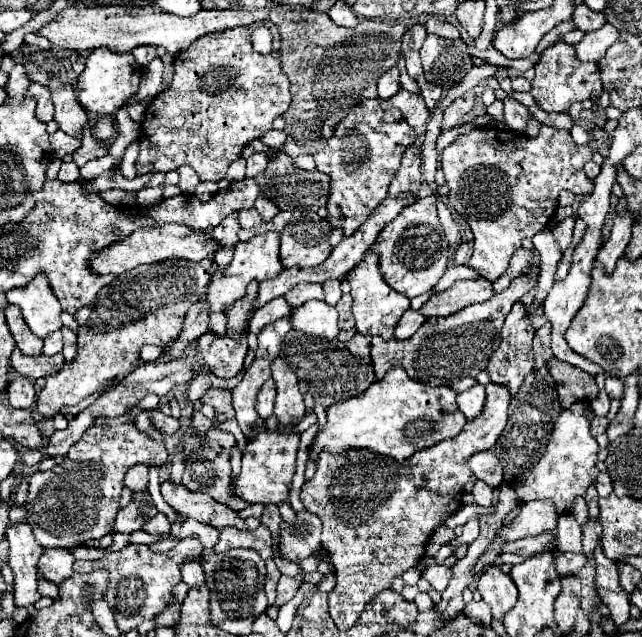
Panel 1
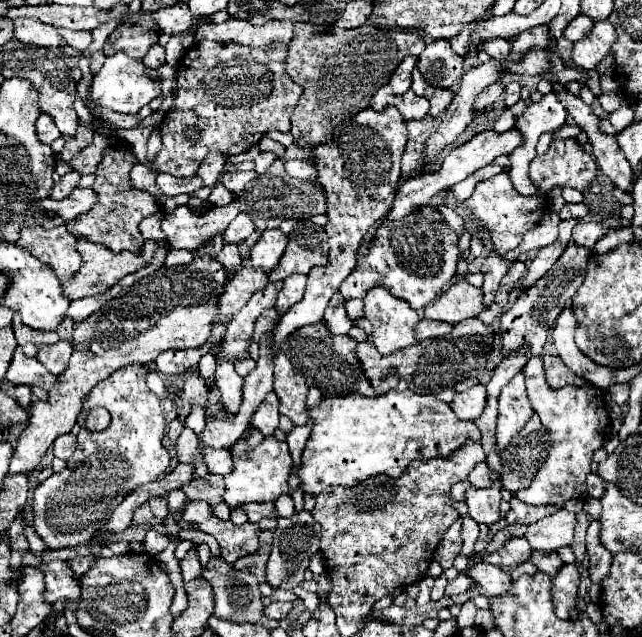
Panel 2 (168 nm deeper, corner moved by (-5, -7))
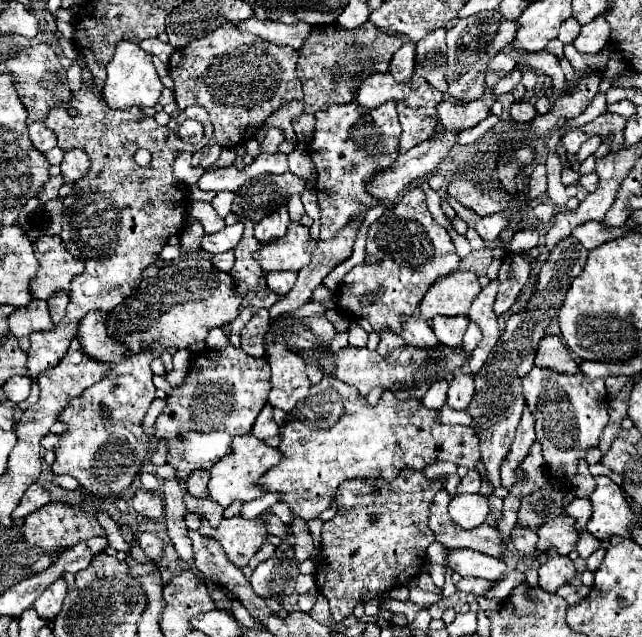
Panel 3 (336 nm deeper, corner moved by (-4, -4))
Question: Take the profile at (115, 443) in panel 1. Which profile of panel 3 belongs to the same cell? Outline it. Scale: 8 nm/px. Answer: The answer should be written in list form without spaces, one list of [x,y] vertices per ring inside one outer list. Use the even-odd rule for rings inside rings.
[[[92,312],[80,320],[78,338],[82,348],[96,360],[108,360],[114,366],[124,366],[124,370],[112,370],[102,378],[96,386],[90,386],[78,398],[72,398],[60,420],[68,426],[62,442],[56,446],[56,462],[52,464],[54,474],[68,474],[80,482],[80,492],[98,500],[106,500],[112,496],[122,496],[126,488],[130,488],[134,476],[140,472],[140,466],[148,458],[150,452],[150,434],[142,426],[148,406],[156,398],[152,384],[150,362],[154,354],[144,350],[140,354],[128,356],[122,342],[110,338],[106,334],[106,316],[100,312]],[[106,404],[110,408],[110,418],[104,420],[98,414],[98,406]]]

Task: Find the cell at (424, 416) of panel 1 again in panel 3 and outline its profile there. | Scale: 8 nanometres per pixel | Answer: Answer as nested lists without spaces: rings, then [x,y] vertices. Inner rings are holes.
[[[322,378],[316,386],[310,388],[310,394],[304,402],[296,404],[296,410],[288,414],[288,422],[280,428],[280,452],[284,454],[282,462],[268,470],[260,484],[270,492],[282,492],[282,502],[288,502],[292,512],[302,520],[312,520],[320,516],[332,504],[332,494],[348,478],[374,476],[392,480],[398,470],[414,468],[424,470],[434,462],[454,462],[456,466],[476,468],[480,462],[480,440],[468,426],[450,426],[438,422],[440,410],[428,410],[420,398],[400,400],[392,390],[386,390],[376,406],[370,406],[366,396],[362,396],[350,384],[344,384],[336,378]]]

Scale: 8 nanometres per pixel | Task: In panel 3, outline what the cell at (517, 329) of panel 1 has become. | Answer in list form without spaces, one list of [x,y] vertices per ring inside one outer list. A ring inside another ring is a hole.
[[[524,406],[524,412],[522,412],[522,420],[518,424],[518,430],[516,430],[516,436],[514,436],[514,442],[500,466],[500,476],[502,476],[502,484],[506,488],[512,486],[514,482],[514,470],[516,466],[520,466],[522,458],[526,458],[532,442],[534,442],[536,434],[534,434],[534,418],[532,418],[532,412],[528,410],[528,406]]]

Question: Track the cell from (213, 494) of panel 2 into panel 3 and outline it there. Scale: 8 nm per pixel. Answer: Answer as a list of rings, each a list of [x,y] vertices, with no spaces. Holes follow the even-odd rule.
[[[186,492],[184,504],[186,504],[188,510],[192,510],[192,512],[200,514],[202,518],[206,518],[206,520],[210,522],[210,526],[218,526],[218,524],[222,522],[222,518],[224,518],[224,516],[222,516],[224,508],[222,508],[216,500],[212,500],[210,496],[200,498],[200,496],[192,496],[190,492]]]

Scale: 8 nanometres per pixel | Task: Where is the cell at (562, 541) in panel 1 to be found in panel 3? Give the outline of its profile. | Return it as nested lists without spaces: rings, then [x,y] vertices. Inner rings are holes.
[[[576,498],[566,508],[566,514],[576,520],[576,530],[582,532],[586,528],[586,522],[592,518],[592,504],[590,504],[588,498],[582,498],[582,500]]]

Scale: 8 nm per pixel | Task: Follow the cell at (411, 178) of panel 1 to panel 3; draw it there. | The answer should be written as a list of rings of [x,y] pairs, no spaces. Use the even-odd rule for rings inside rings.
[[[398,104],[398,118],[402,124],[402,138],[398,146],[400,154],[428,138],[438,124],[434,108],[408,108],[404,104]]]

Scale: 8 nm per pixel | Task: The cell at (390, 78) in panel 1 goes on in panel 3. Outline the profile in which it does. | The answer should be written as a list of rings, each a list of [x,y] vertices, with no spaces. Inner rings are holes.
[[[404,44],[400,50],[396,50],[390,62],[390,74],[394,76],[396,82],[406,82],[414,74],[414,58],[416,58],[414,44]]]

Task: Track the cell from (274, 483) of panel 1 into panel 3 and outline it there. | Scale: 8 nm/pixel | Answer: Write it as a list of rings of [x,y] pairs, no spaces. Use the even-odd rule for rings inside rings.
[[[246,434],[246,436],[236,436],[232,440],[232,452],[226,454],[220,462],[216,462],[216,466],[210,468],[210,482],[208,482],[208,494],[210,498],[214,498],[220,506],[230,506],[234,500],[240,502],[250,502],[256,500],[260,496],[266,494],[266,490],[258,484],[258,480],[264,476],[264,472],[268,472],[272,466],[280,464],[282,460],[282,452],[278,448],[268,446],[266,442],[258,440],[254,434]]]

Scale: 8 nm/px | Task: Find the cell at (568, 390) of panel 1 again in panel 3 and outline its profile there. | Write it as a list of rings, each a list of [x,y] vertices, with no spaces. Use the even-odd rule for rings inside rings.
[[[550,334],[544,336],[544,340],[540,342],[540,346],[536,350],[536,366],[548,368],[548,370],[554,370],[560,374],[578,372],[578,364],[572,358],[566,344],[558,336],[550,336]]]

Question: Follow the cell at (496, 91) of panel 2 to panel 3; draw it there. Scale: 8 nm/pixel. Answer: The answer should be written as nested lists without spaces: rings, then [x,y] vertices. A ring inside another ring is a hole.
[[[514,68],[510,74],[506,74],[506,76],[492,88],[492,94],[494,94],[494,96],[502,96],[502,94],[510,92],[510,90],[520,82],[520,76],[522,76],[522,72],[520,72],[518,68]]]

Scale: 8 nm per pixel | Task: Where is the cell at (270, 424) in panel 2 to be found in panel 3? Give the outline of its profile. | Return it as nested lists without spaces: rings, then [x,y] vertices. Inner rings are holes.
[[[266,404],[266,406],[262,408],[262,412],[258,414],[258,418],[256,418],[256,422],[254,422],[254,428],[252,428],[252,434],[254,434],[256,438],[264,440],[264,438],[270,438],[270,436],[278,436],[280,428],[278,428],[278,424],[274,422],[272,412],[274,412],[274,408],[272,408],[270,404]]]

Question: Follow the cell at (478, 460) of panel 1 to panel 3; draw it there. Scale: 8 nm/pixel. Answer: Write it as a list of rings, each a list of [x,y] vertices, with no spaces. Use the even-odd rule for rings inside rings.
[[[468,470],[468,474],[460,480],[458,484],[458,492],[478,492],[480,490],[480,484],[482,484],[482,476],[478,470]]]

